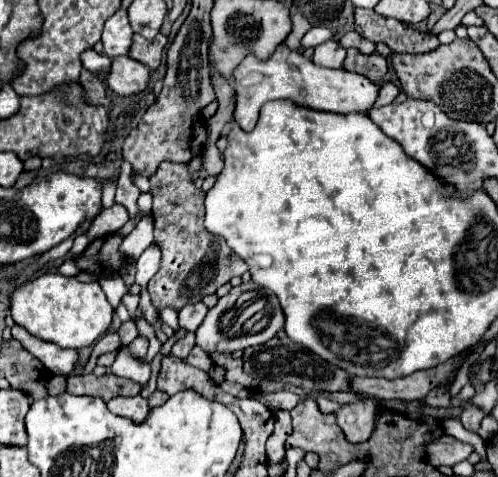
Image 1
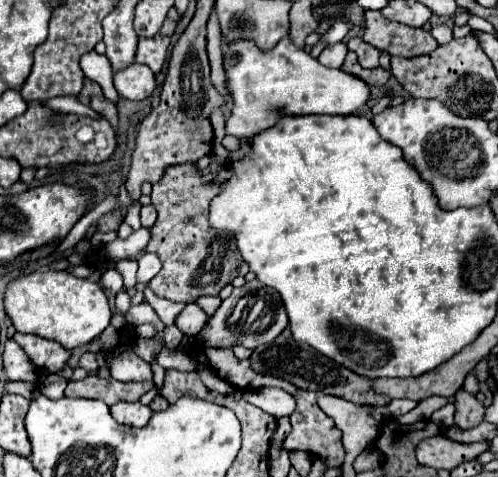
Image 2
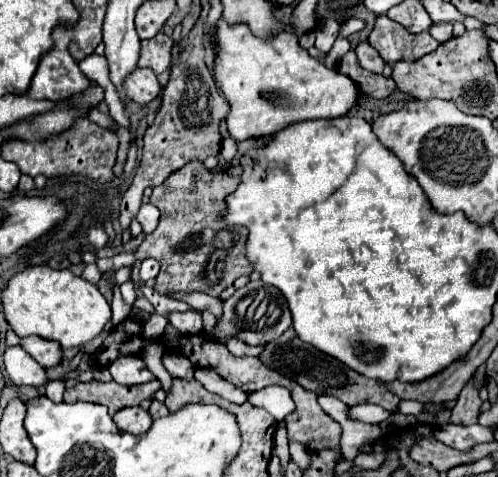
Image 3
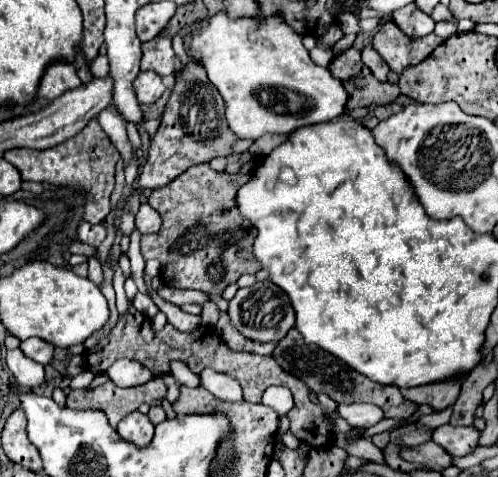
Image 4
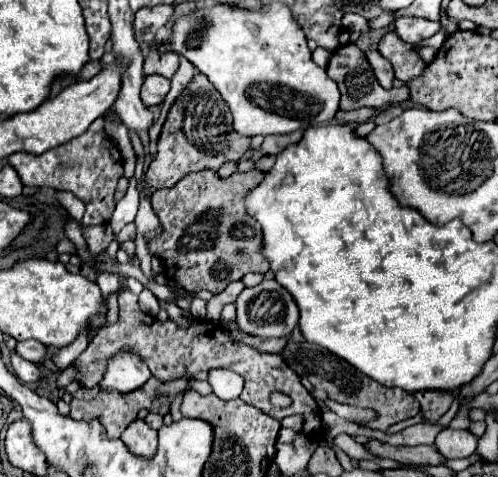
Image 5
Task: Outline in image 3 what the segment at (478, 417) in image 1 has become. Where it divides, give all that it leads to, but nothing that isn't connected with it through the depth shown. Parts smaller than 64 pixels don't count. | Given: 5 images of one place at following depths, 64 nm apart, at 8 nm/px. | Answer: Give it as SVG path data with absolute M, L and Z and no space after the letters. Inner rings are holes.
M470 380L462 388L462 392L460 392L460 396L452 408L452 414L450 414L452 424L470 426L470 424L478 422L478 414L480 414L480 406L482 406L480 388L482 386L478 386L478 382L474 382L474 380Z

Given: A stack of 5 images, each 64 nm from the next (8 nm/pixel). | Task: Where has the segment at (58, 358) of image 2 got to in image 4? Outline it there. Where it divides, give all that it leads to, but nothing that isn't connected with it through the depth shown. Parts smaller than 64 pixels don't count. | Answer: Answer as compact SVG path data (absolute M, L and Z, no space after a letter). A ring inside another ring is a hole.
M28 338L28 340L24 340L24 342L20 344L20 350L22 350L28 358L32 358L32 360L36 360L36 362L40 362L40 364L48 364L48 362L52 360L54 346L52 346L52 344L46 344L46 342L40 340L40 338Z

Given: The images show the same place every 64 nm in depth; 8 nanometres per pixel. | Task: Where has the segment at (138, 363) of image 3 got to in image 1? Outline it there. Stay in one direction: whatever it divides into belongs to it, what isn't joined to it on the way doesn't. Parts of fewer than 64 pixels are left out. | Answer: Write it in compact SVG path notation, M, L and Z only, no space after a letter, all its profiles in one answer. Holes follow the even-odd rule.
M122 346L122 350L118 350L116 354L116 360L114 364L110 366L112 374L120 376L120 378L128 378L132 382L138 382L138 384L148 384L150 380L150 364L140 360L140 358L134 358L126 346Z

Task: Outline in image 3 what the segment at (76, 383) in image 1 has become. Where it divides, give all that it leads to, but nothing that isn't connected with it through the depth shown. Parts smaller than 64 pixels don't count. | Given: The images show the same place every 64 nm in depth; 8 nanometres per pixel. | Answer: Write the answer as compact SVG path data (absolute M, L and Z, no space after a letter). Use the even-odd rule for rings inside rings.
M114 380L112 382L86 382L76 384L74 388L68 388L64 392L64 402L92 402L92 404L104 404L110 410L110 416L118 412L120 408L138 406L142 400L152 400L154 394L160 390L158 380L150 380L140 386L120 386Z

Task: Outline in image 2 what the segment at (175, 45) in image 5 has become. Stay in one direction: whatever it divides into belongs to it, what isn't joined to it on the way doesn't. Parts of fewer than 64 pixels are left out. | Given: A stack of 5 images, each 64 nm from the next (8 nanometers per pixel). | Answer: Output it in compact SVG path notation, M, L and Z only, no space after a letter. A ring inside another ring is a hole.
M284 36L272 50L262 52L252 40L232 40L224 48L224 72L228 94L234 100L226 132L236 138L252 138L276 126L280 116L306 114L352 114L370 98L370 88L360 78L322 66Z

